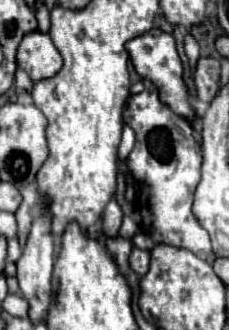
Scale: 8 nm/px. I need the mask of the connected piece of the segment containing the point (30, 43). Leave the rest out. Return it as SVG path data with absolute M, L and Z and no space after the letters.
M33 31L19 43L17 65L29 75L31 81L41 81L57 75L61 69L61 55L49 35Z

